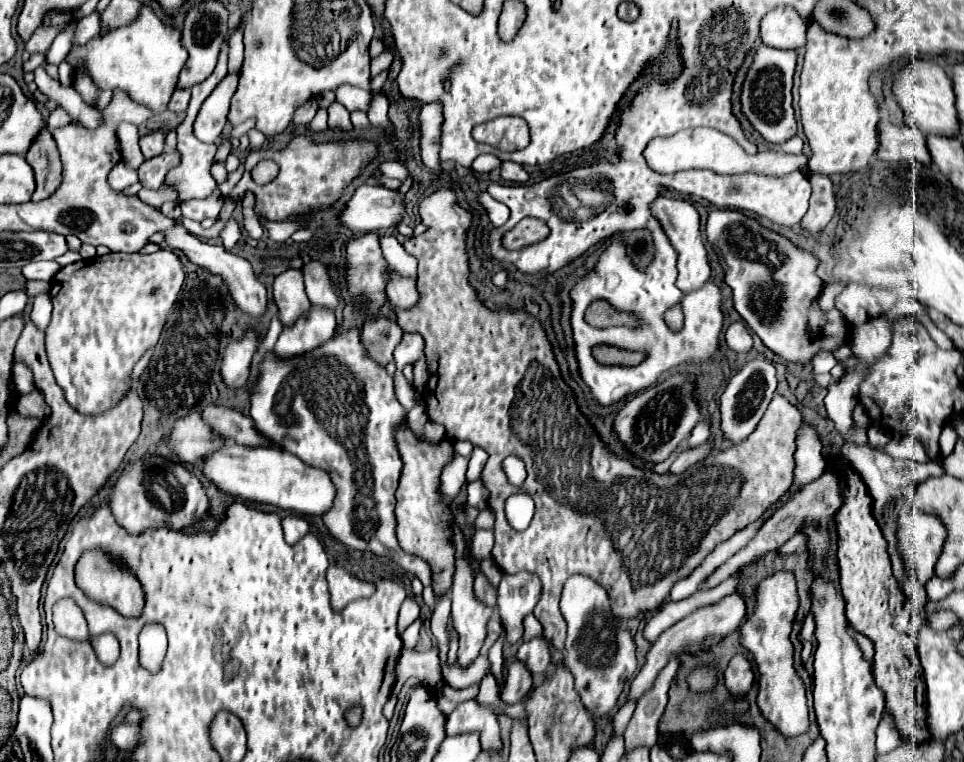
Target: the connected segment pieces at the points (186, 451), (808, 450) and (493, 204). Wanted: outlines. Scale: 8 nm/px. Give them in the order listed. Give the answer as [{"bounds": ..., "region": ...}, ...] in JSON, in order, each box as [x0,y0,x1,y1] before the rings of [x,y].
[{"bounds":[166,412,224,462],"region":[[[194,412],[176,420],[176,426],[170,430],[166,444],[182,462],[194,462],[212,454],[212,450],[218,450],[224,440],[212,434],[200,414]]]},{"bounds":[788,422,824,492],"region":[[[802,422],[798,434],[796,434],[796,452],[794,452],[794,482],[788,488],[790,492],[806,486],[808,482],[820,478],[824,472],[824,456],[820,454],[820,448],[816,448],[816,428],[814,424]]]},{"bounds":[478,192,510,228],"region":[[[482,192],[482,194],[478,196],[478,202],[486,208],[490,222],[492,222],[496,228],[498,228],[498,226],[502,226],[502,224],[506,224],[508,216],[510,216],[510,210],[508,210],[508,206],[506,206],[506,204],[500,204],[500,202],[498,202],[498,200],[494,200],[488,192]]]}]

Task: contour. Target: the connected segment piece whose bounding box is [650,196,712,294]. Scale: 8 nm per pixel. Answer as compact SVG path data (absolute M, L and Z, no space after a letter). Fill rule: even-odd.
M658 196L650 204L650 212L652 212L654 218L658 218L664 234L668 236L670 244L678 252L678 272L680 274L678 274L678 280L676 280L676 286L680 290L684 290L684 294L702 288L708 282L712 270L710 270L710 264L708 264L708 252L706 252L702 236L700 236L700 216L698 216L696 208L690 202L684 202L684 200L670 200L670 198Z

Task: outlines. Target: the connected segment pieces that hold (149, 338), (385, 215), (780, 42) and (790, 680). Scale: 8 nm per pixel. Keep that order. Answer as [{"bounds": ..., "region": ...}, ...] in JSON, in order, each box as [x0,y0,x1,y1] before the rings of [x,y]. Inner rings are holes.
[{"bounds":[46,250,184,414],"region":[[[158,250],[154,254],[106,254],[102,258],[92,258],[92,260],[78,260],[70,266],[64,266],[56,276],[54,280],[50,282],[50,300],[54,304],[54,310],[52,310],[52,320],[46,328],[46,352],[48,352],[48,360],[50,360],[50,366],[52,366],[52,372],[56,376],[56,382],[58,386],[64,390],[66,394],[66,400],[70,402],[70,406],[74,406],[78,412],[82,414],[100,414],[108,408],[112,408],[130,388],[130,382],[128,382],[128,374],[132,370],[132,366],[152,348],[156,346],[158,338],[160,338],[160,332],[166,324],[166,318],[168,318],[168,312],[170,308],[174,306],[174,300],[182,288],[182,282],[184,282],[184,272],[182,272],[182,264],[178,260],[178,256],[172,252],[172,250]]]},{"bounds":[342,186,404,232],"region":[[[360,186],[342,212],[342,224],[358,232],[394,230],[404,218],[404,196],[384,186]]]},{"bounds":[760,6,806,50],"region":[[[792,6],[770,10],[760,22],[760,40],[780,50],[798,50],[806,46],[806,20]]]},{"bounds":[740,572,808,737],"region":[[[776,572],[758,586],[758,604],[750,620],[740,628],[740,642],[748,648],[758,664],[760,672],[760,692],[758,708],[762,716],[772,722],[780,733],[786,737],[795,737],[806,732],[808,728],[808,706],[806,706],[806,688],[792,666],[792,622],[798,610],[796,580],[790,572]]]}]

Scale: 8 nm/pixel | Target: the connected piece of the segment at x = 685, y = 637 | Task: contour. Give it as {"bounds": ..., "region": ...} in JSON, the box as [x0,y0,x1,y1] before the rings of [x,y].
{"bounds":[630,592,746,700],"region":[[[734,592],[734,594],[722,598],[722,600],[716,602],[716,604],[710,604],[710,606],[704,606],[704,608],[694,610],[692,614],[688,614],[686,618],[682,618],[680,622],[676,622],[672,628],[668,628],[666,632],[662,632],[660,638],[658,638],[658,640],[654,642],[654,646],[650,648],[650,652],[648,652],[648,656],[646,656],[644,668],[640,670],[640,674],[638,674],[638,676],[634,678],[634,682],[632,682],[630,698],[636,698],[636,700],[638,700],[638,698],[652,686],[654,678],[658,676],[658,672],[666,666],[666,662],[668,662],[668,658],[670,658],[670,652],[680,652],[682,646],[692,644],[692,642],[700,642],[700,640],[704,640],[706,636],[724,638],[724,636],[728,636],[728,634],[732,634],[732,632],[736,632],[736,630],[740,628],[744,616],[746,616],[744,598],[742,598],[740,592]]]}

